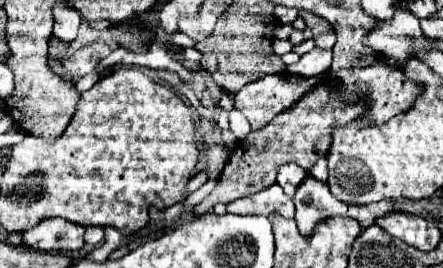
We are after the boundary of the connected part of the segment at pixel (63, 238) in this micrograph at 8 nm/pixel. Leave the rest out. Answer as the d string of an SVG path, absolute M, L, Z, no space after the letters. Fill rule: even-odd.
M47 218L33 230L23 232L23 244L35 250L81 250L85 228L65 218Z

